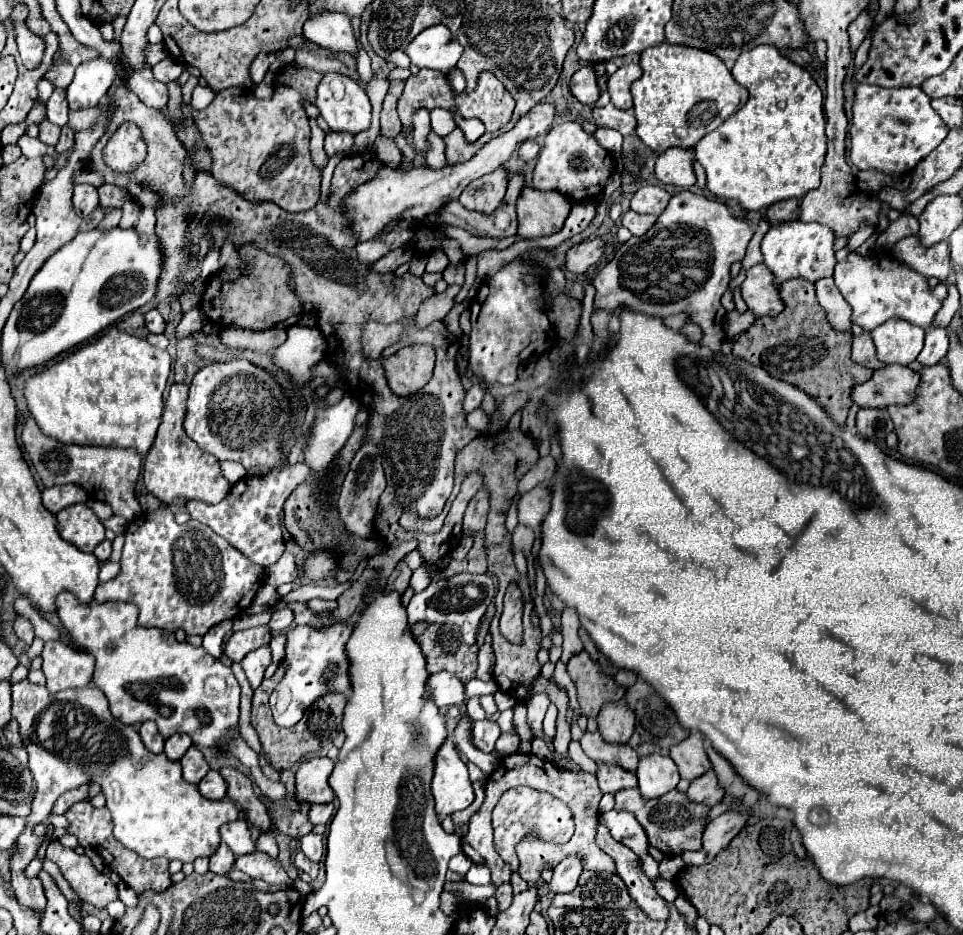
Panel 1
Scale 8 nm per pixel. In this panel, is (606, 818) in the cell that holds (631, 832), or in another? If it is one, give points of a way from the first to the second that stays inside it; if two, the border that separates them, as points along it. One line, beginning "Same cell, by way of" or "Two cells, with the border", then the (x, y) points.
Same cell, by way of (627, 821)

